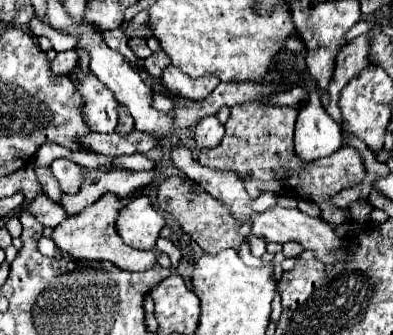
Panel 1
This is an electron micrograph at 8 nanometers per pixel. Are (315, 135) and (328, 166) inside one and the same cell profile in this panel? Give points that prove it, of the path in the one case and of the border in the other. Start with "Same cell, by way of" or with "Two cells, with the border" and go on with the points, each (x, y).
Two cells, with the border (298, 109), (297, 123), (295, 123), (294, 148), (297, 155), (303, 161), (316, 161), (317, 159), (328, 157), (345, 144)

